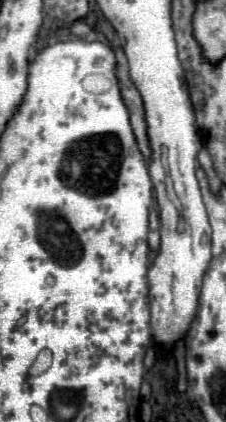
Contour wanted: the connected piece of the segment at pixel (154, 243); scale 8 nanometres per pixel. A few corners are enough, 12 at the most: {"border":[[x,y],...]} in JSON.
{"border":[[151,211],[149,247],[159,249],[159,213]]}

